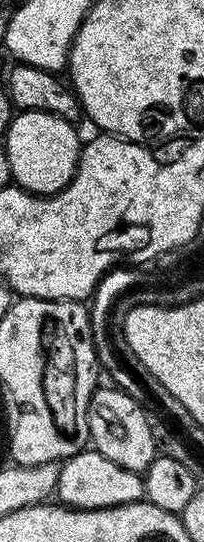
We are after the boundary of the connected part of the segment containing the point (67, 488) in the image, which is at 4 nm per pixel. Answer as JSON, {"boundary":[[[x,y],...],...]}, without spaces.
{"boundary":[[[86,448],[73,458],[65,459],[55,494],[64,505],[72,509],[102,510],[142,501],[145,498],[145,479],[138,471],[123,468],[115,464],[115,460],[107,460],[107,456],[99,451]]]}

